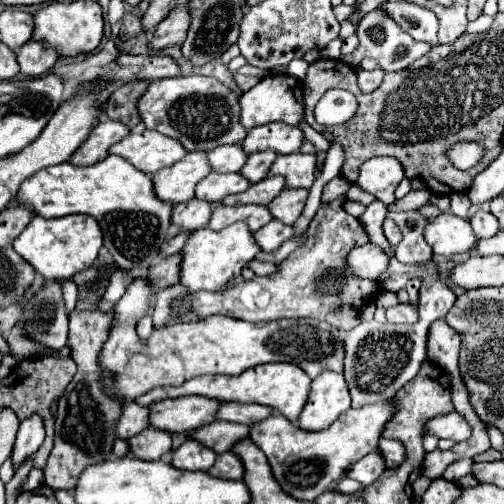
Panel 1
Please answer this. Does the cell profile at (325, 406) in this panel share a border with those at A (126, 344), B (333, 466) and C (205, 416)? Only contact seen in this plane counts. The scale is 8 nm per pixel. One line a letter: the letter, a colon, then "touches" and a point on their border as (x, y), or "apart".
A: touches (327, 371)
B: touches (327, 427)
C: apart

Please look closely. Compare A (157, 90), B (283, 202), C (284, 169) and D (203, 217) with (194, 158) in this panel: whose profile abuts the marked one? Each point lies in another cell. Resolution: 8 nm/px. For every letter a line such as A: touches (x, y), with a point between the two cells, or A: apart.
A: touches (198, 150)
B: apart
C: apart
D: touches (184, 201)

